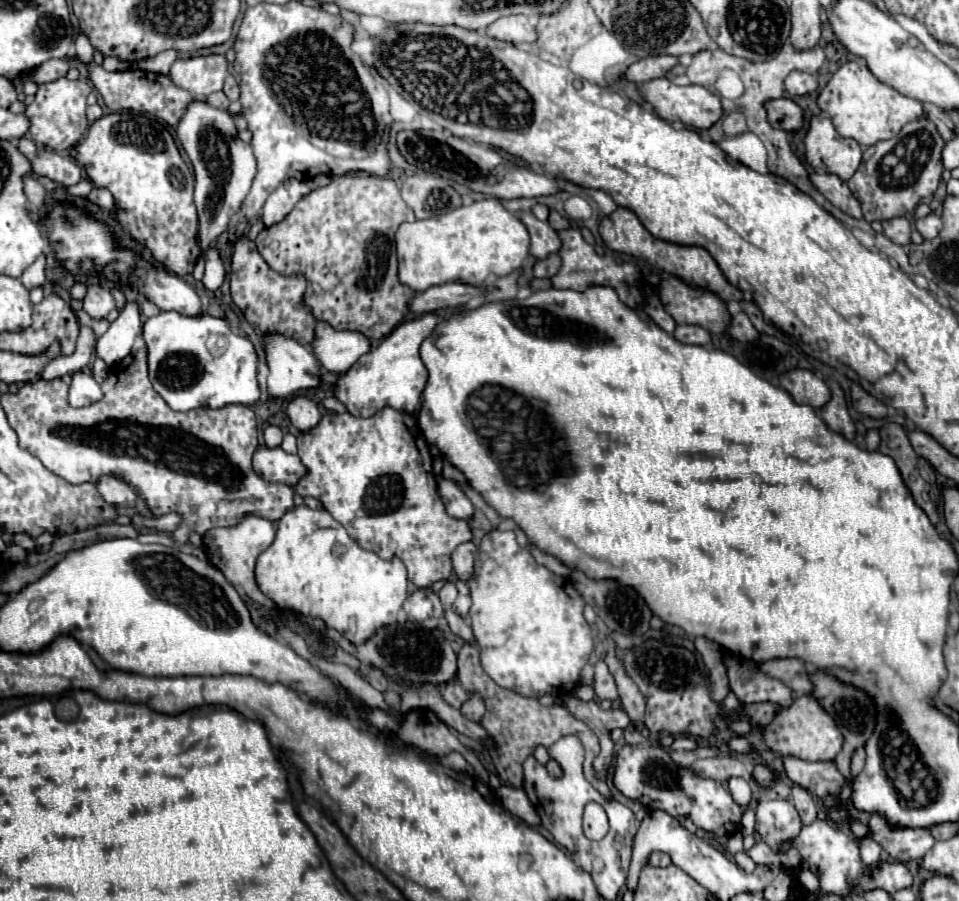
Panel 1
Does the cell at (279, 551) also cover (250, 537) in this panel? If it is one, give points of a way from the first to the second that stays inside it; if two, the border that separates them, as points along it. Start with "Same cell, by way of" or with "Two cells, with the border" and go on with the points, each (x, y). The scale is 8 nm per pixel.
Two cells, with the border (274, 610), (274, 602), (258, 588), (255, 579), (255, 565), (258, 556), (274, 542), (277, 528), (276, 522)

